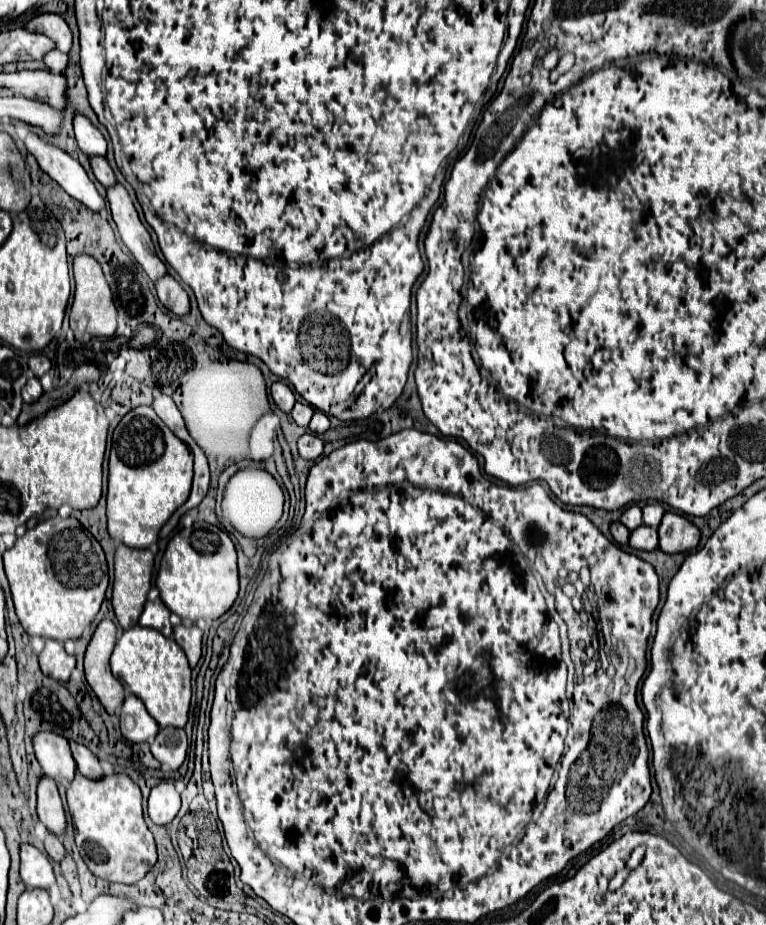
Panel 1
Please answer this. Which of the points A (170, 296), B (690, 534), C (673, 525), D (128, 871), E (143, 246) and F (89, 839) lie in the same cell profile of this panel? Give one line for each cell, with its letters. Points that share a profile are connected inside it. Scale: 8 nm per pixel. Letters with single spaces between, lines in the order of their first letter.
A
B C
D F
E

